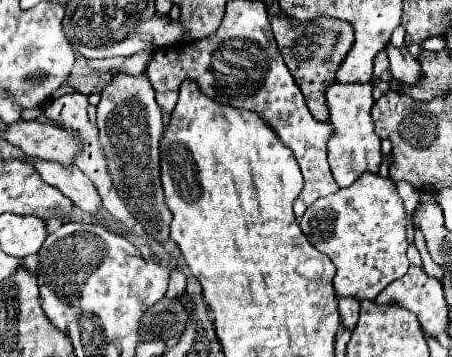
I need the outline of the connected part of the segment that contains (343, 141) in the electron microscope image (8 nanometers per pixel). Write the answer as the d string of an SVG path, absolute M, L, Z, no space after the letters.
M332 83L326 89L326 105L330 111L328 123L334 127L334 133L328 141L328 161L332 169L332 177L338 181L338 187L350 187L364 171L378 173L382 163L380 137L374 133L374 121L370 117L370 109L374 105L372 99L372 83L366 85L342 85Z

